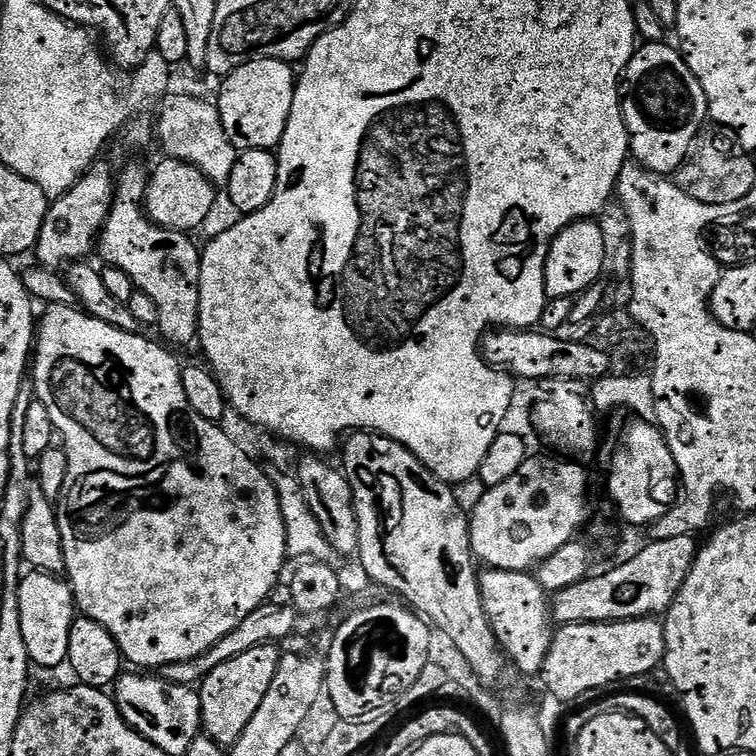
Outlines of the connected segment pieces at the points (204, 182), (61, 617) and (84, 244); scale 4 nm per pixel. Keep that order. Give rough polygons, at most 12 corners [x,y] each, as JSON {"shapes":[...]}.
{"shapes":[[[164,158],[144,211],[192,234],[215,210],[217,185],[198,166]],[[29,571],[20,582],[31,663],[68,659],[78,617],[67,579]],[[97,159],[49,203],[34,256],[56,270],[93,255],[115,193]]]}

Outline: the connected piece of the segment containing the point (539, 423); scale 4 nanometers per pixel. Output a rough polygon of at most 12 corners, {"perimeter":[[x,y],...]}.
{"perimeter":[[545,380],[532,424],[576,462],[600,448],[601,413],[583,380]]}

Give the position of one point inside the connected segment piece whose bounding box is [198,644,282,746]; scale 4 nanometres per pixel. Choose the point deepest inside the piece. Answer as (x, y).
(230, 695)

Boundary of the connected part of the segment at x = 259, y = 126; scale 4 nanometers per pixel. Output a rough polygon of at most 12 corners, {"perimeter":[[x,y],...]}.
{"perimeter":[[283,60],[223,77],[220,121],[238,150],[276,150],[298,79]]}

